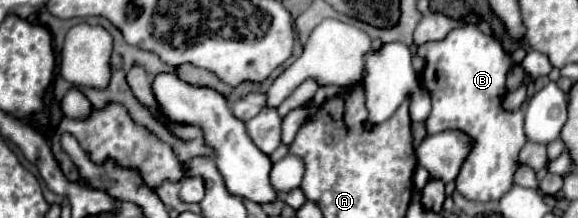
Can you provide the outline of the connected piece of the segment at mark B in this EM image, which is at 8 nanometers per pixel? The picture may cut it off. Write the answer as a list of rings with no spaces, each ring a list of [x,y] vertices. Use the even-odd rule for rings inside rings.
[[[477,20],[455,28],[445,40],[425,42],[417,46],[417,56],[423,58],[423,86],[431,94],[433,110],[425,120],[427,136],[443,130],[459,130],[473,142],[469,156],[465,158],[457,174],[457,192],[473,202],[501,200],[511,188],[519,168],[519,152],[527,138],[523,132],[523,110],[505,110],[503,98],[507,94],[507,74],[512,59],[503,52],[501,44],[477,28]]]

